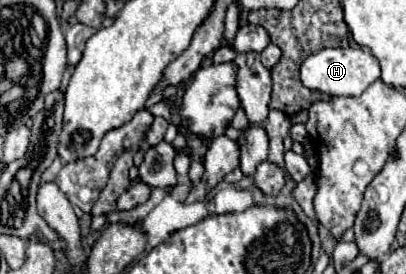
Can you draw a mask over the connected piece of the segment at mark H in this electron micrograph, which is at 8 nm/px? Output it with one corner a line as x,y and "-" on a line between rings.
363,46
323,48
321,52
305,58
301,64
301,82
311,90
319,90
329,96
359,96
369,84
379,80
379,76
381,66
377,58

